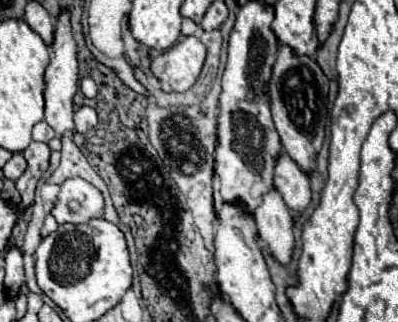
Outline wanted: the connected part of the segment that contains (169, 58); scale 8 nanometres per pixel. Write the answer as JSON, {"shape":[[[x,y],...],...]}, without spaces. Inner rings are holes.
{"shape":[[[191,35],[191,37],[183,37],[179,43],[175,43],[167,51],[163,51],[159,57],[155,57],[151,63],[151,73],[159,79],[161,89],[165,93],[171,93],[171,91],[185,93],[197,81],[201,67],[203,67],[203,61],[205,61],[205,45],[197,37]]]}

